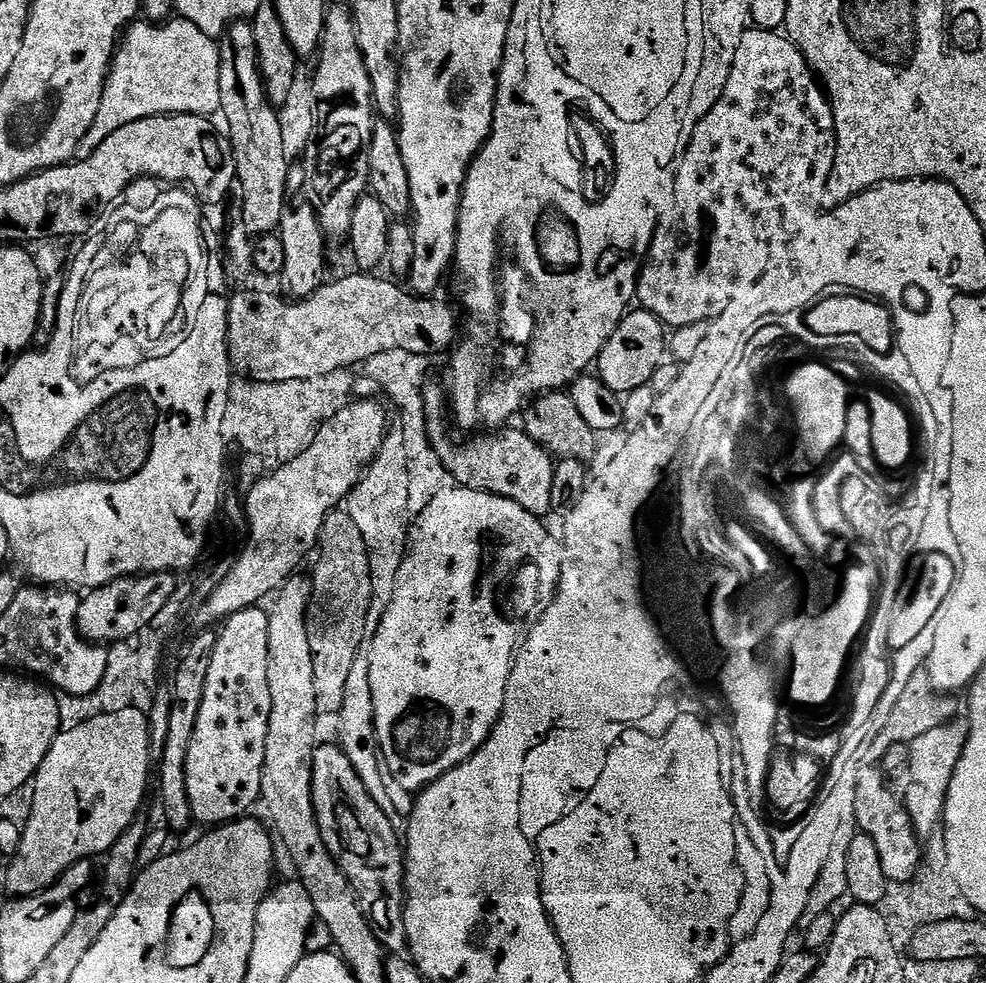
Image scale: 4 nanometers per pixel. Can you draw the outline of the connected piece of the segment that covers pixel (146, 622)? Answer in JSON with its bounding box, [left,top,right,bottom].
[76,571,178,646]

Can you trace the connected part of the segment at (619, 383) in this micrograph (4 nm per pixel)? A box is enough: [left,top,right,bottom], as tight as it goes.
[598,310,666,394]

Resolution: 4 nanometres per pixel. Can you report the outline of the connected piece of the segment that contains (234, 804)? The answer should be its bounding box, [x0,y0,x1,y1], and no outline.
[186,606,272,826]

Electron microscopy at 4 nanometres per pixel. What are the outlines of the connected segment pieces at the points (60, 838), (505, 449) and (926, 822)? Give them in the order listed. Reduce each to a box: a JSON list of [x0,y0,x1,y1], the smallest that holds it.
[[4,708,154,898],[424,383,554,518],[903,718,968,838]]

